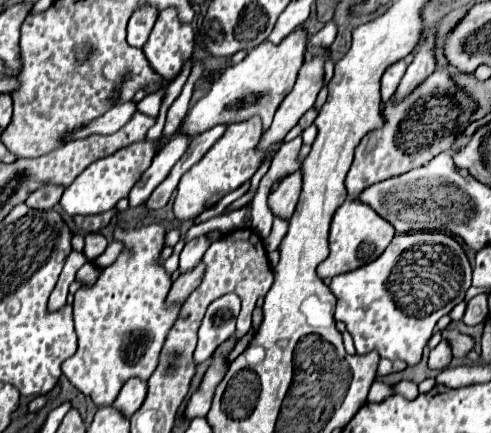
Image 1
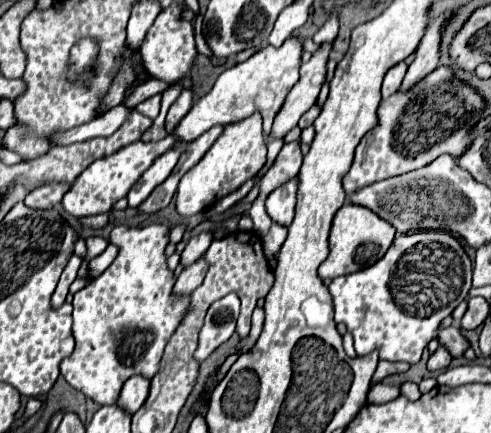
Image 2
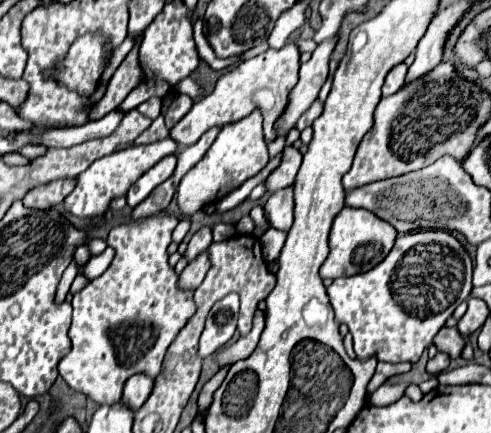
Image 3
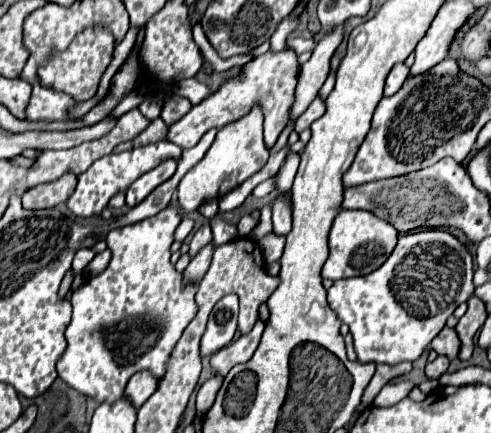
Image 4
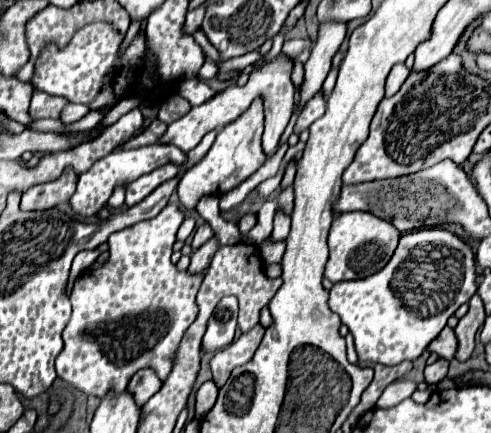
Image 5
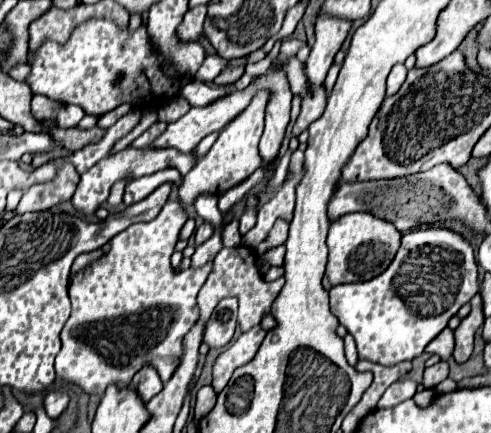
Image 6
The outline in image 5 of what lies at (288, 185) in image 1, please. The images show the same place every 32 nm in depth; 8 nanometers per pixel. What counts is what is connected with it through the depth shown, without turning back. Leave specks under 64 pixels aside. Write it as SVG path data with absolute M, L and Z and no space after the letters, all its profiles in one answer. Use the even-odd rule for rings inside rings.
M278 212L276 218L274 218L274 230L272 230L272 234L270 234L270 240L272 240L272 242L286 240L288 232L290 232L290 218Z

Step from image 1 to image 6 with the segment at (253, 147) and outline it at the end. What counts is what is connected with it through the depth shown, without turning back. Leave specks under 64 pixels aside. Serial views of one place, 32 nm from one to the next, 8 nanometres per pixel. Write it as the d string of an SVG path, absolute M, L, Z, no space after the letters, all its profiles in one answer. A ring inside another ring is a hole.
M258 90L250 104L232 120L226 124L226 128L220 132L218 140L210 148L210 152L198 160L198 164L184 176L184 184L180 186L178 194L184 206L192 206L192 198L196 198L200 192L208 194L220 194L228 188L240 184L244 178L248 178L256 168L260 168L260 154L258 154L258 142L264 128L264 110L270 100L268 90Z

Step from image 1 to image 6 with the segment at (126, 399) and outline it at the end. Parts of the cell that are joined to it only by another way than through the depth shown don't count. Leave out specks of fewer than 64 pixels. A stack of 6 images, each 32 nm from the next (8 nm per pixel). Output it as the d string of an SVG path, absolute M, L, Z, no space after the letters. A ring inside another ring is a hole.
M146 364L140 372L136 372L136 376L132 378L132 386L140 392L140 398L144 402L152 400L164 388L164 384L152 364Z

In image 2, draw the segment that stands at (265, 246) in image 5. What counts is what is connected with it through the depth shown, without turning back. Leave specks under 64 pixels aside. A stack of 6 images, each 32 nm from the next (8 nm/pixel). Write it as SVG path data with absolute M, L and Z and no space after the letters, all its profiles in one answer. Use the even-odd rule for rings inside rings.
M272 224L272 228L268 230L266 236L262 236L262 248L264 248L264 256L270 260L272 256L278 254L280 246L286 240L286 228L280 228L276 224Z

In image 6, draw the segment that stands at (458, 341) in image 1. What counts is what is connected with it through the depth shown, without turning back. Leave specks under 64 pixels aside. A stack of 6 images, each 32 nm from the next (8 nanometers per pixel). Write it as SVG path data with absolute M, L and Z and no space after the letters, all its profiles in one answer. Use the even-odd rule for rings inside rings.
M444 328L444 332L440 332L440 336L436 336L436 340L432 340L432 344L428 344L426 352L438 354L442 360L448 360L454 352L454 332L450 328Z

